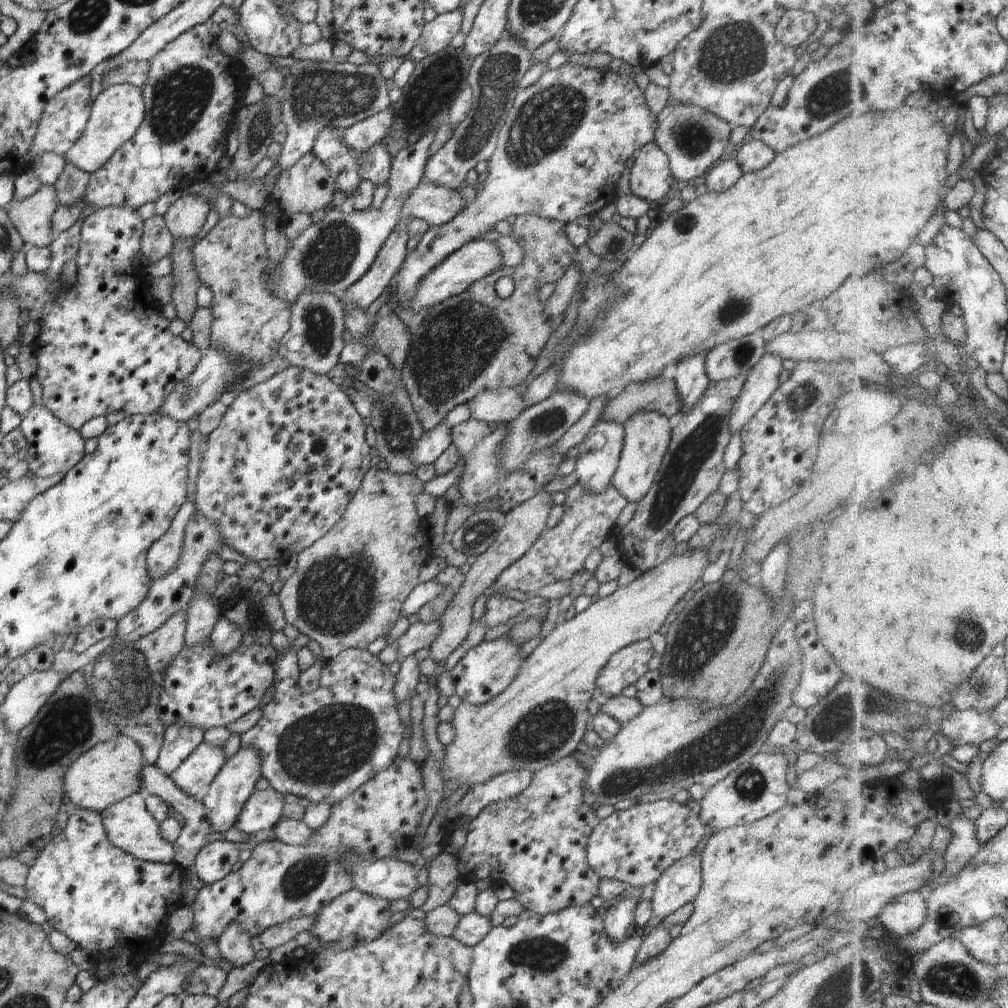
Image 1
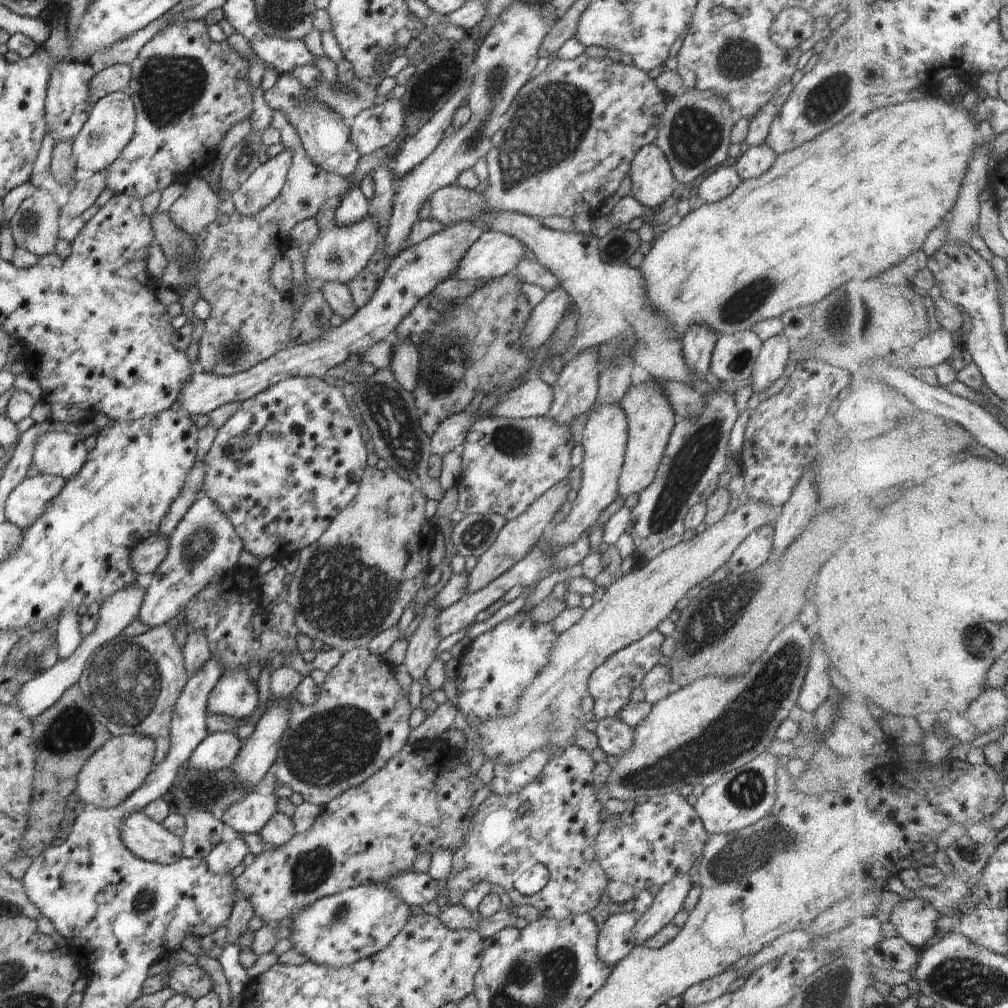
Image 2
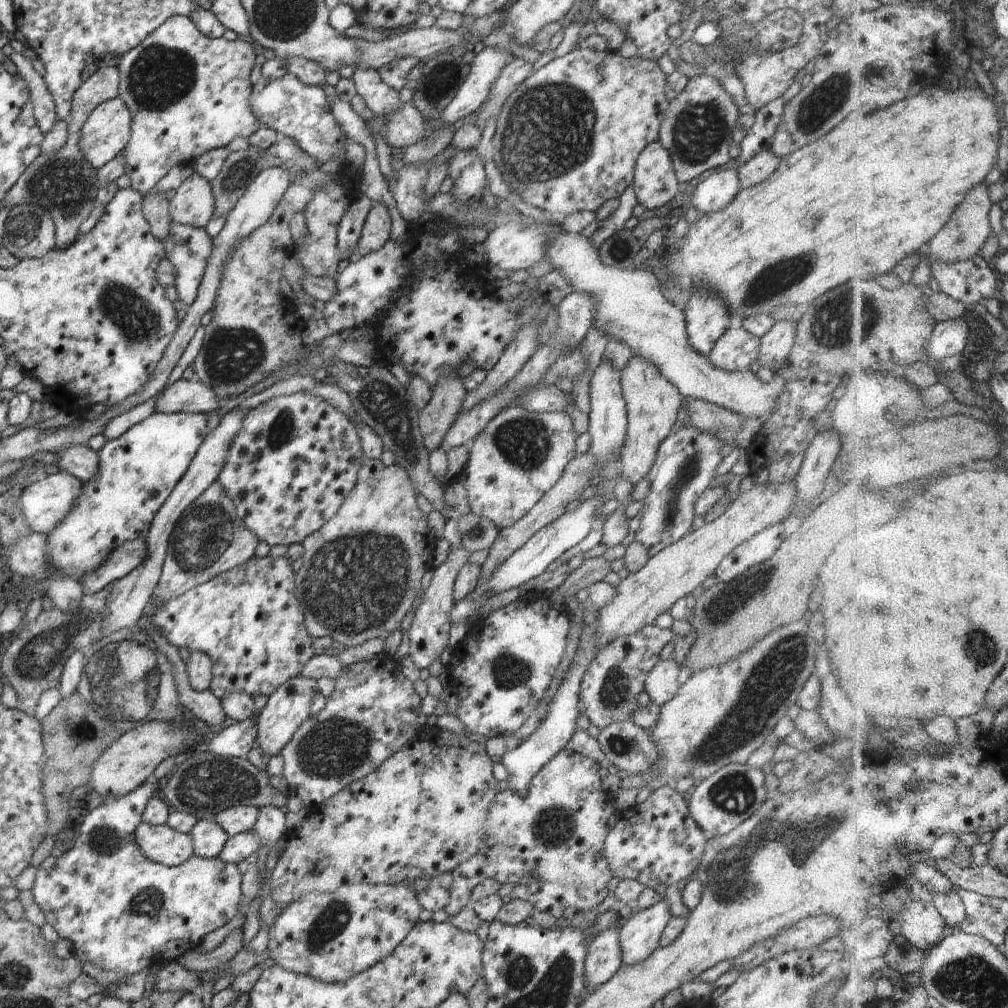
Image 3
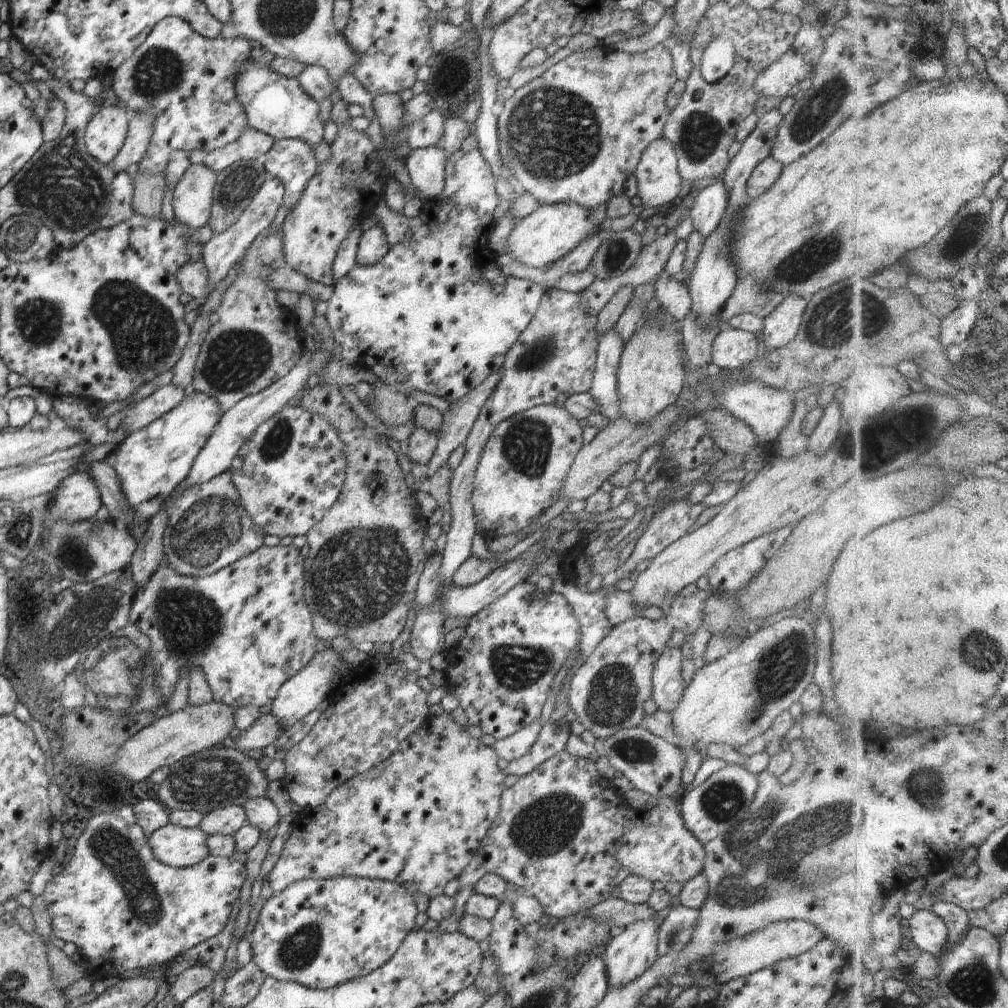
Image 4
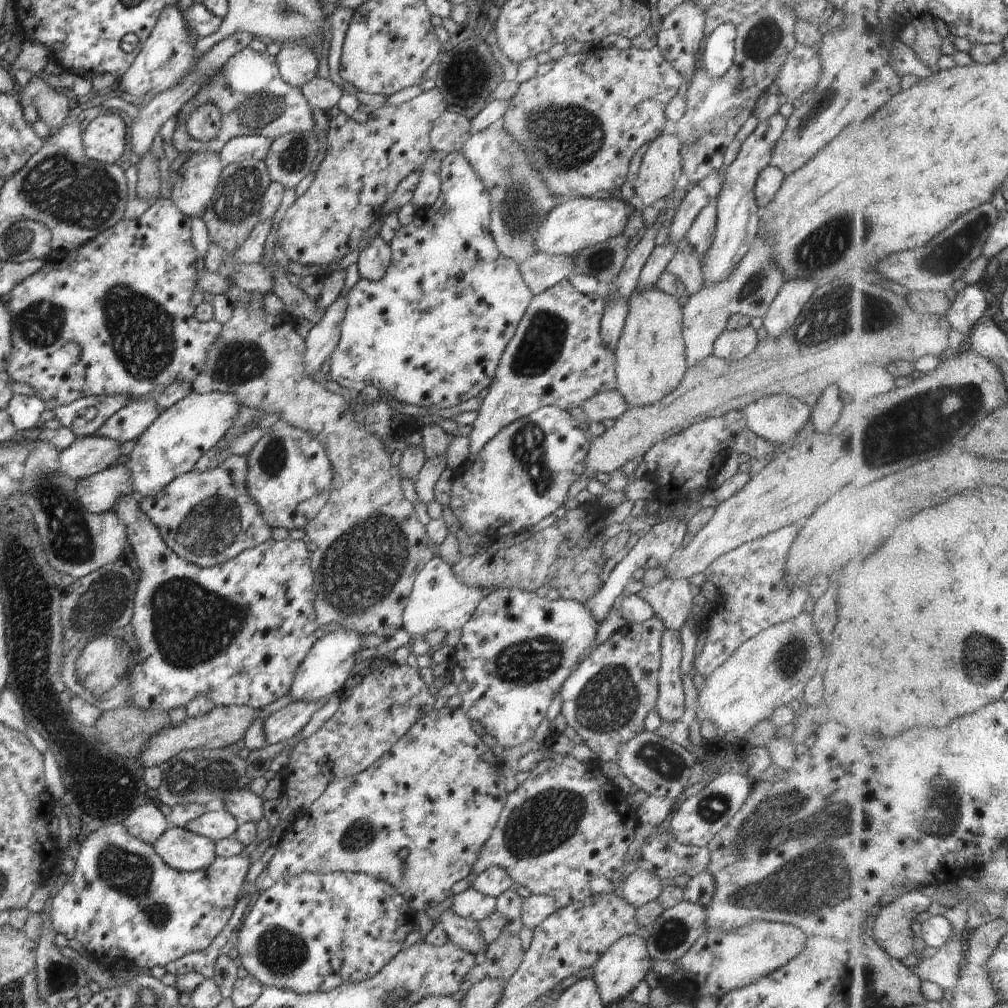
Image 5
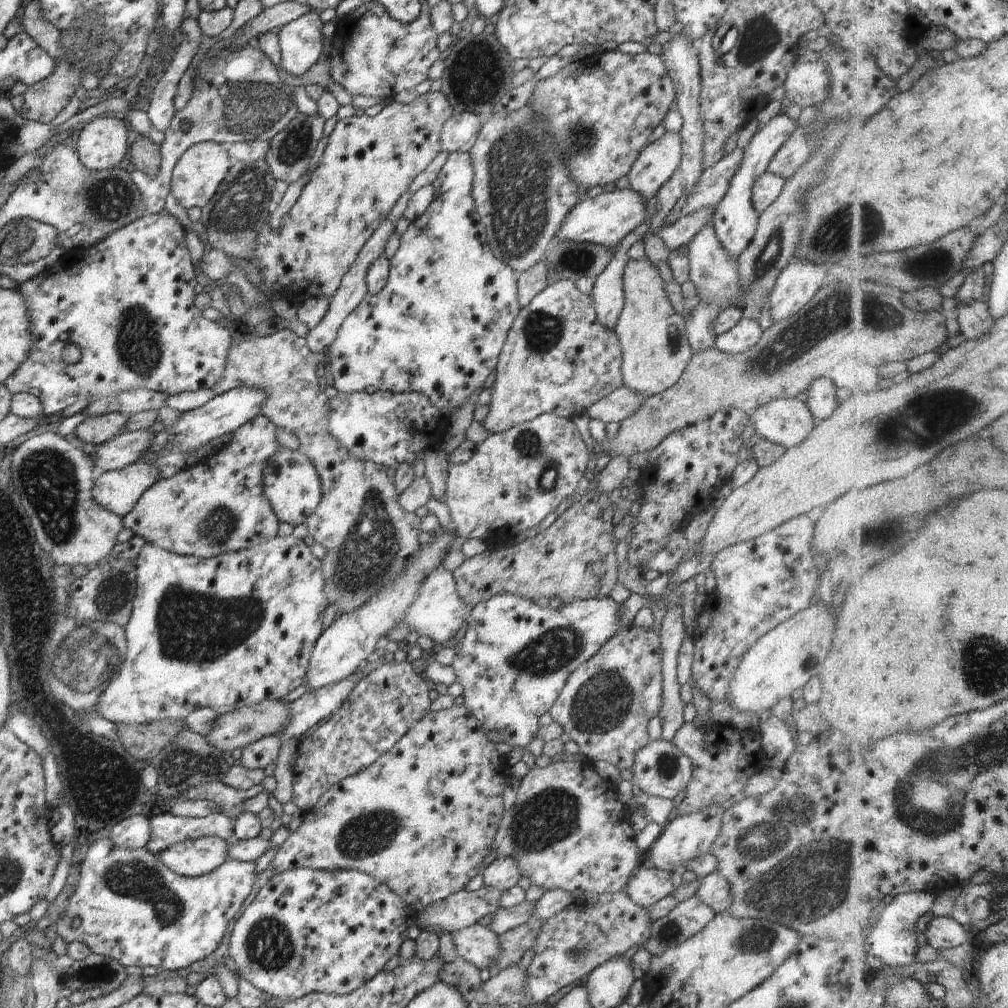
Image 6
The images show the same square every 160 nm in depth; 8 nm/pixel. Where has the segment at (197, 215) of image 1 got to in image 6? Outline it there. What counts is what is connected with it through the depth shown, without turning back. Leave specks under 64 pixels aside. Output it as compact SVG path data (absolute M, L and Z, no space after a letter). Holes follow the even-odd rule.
M212 141L201 142L187 148L178 158L171 174L171 193L182 208L202 208L210 203L218 187L233 164L231 156L222 144Z

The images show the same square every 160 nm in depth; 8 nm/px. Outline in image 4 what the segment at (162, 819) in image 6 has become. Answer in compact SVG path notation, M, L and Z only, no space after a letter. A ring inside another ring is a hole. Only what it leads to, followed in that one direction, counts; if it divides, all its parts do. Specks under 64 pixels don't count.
M241 806L218 807L202 817L199 828L207 835L233 835L241 826L248 824Z

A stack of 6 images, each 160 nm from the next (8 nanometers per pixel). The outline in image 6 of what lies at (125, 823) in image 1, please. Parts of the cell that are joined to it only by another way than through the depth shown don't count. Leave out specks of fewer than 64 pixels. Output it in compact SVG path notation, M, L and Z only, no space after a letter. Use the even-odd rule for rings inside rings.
M217 836L187 840L169 846L159 857L176 874L199 877L210 874L228 860L230 842Z

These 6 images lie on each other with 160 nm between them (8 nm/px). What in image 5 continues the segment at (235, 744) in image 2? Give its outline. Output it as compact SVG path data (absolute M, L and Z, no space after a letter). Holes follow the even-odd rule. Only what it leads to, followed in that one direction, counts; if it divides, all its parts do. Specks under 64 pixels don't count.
M327 698L315 701L292 701L286 707L271 715L266 714L263 729L268 745L283 743L297 736L310 722L312 714L326 704Z

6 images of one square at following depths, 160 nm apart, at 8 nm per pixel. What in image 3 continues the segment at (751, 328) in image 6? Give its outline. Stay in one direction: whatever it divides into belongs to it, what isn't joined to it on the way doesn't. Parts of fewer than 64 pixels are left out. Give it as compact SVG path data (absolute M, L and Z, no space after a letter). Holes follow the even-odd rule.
M740 327L726 329L714 343L707 359L719 369L748 371L759 358L761 339Z

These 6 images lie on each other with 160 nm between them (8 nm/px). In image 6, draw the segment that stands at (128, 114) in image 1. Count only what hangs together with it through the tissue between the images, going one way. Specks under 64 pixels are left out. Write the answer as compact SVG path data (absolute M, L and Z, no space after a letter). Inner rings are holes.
M94 117L78 137L75 149L79 161L91 171L122 166L128 152L129 127L120 118Z

